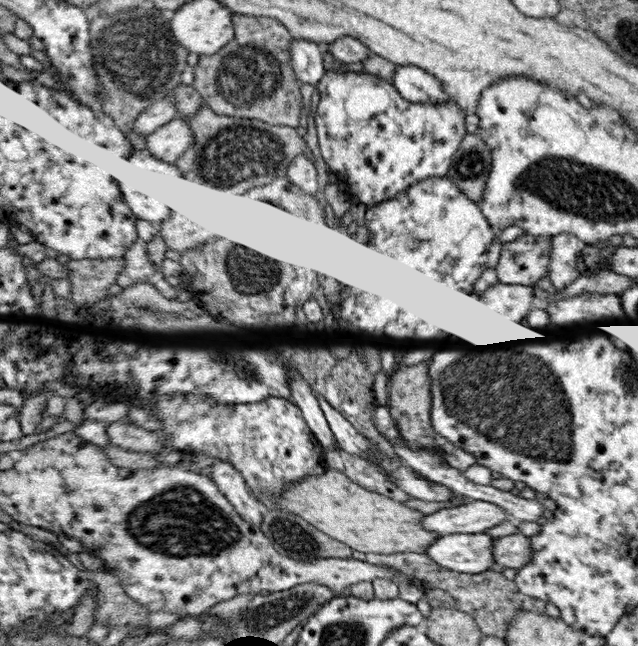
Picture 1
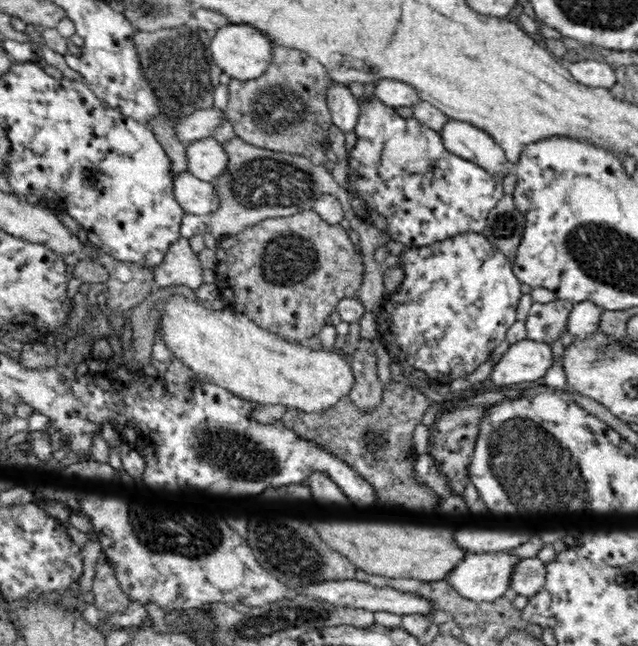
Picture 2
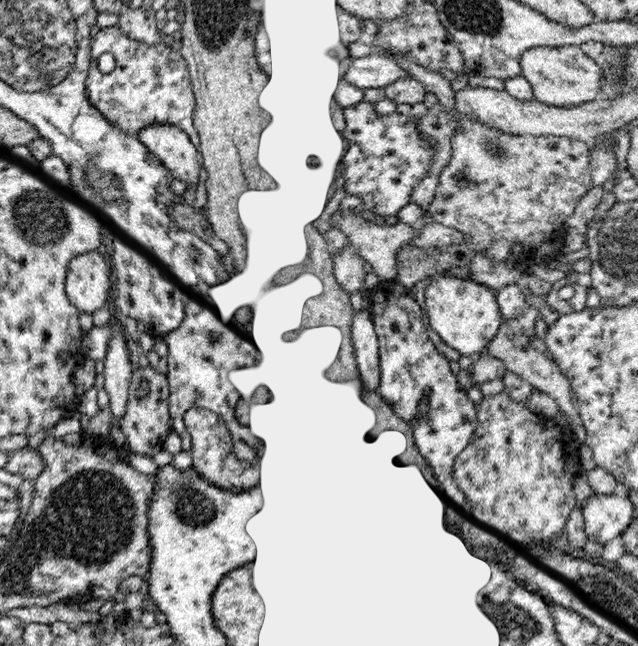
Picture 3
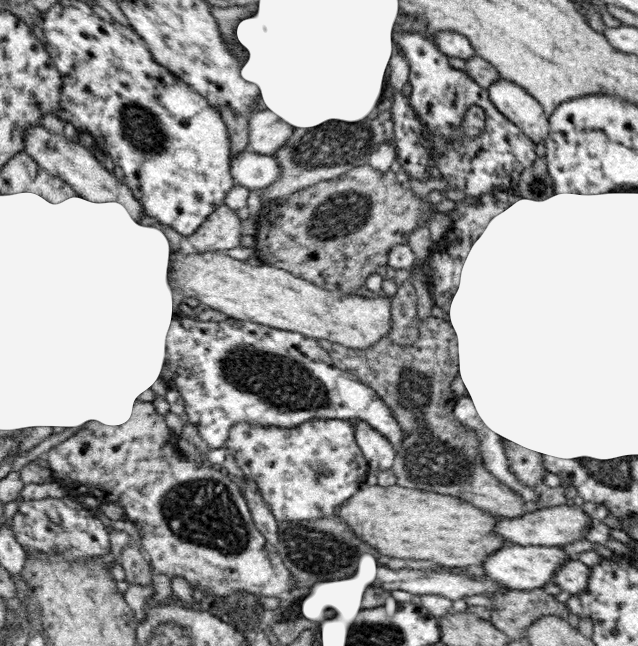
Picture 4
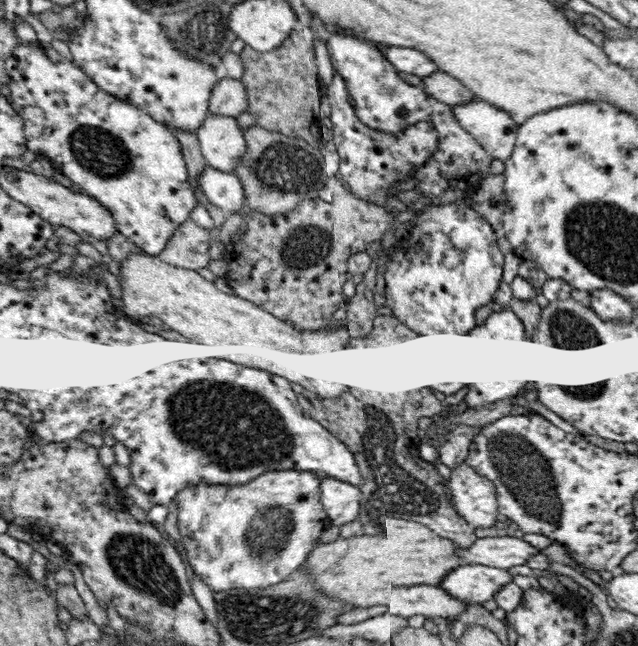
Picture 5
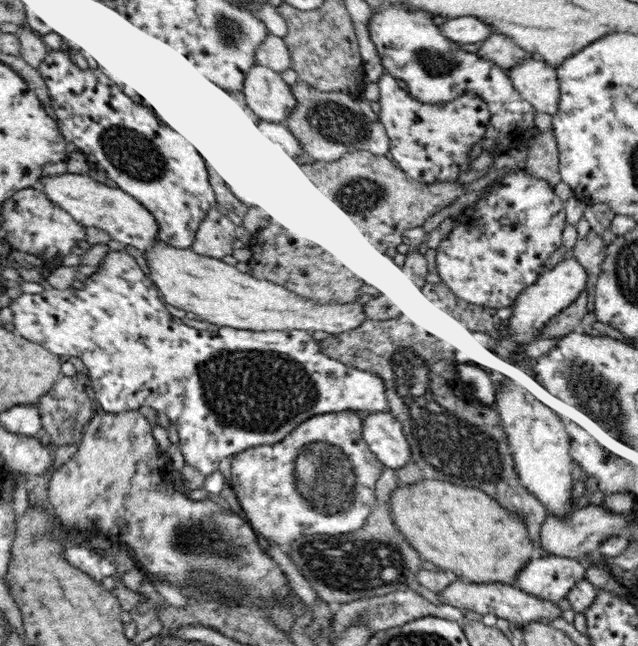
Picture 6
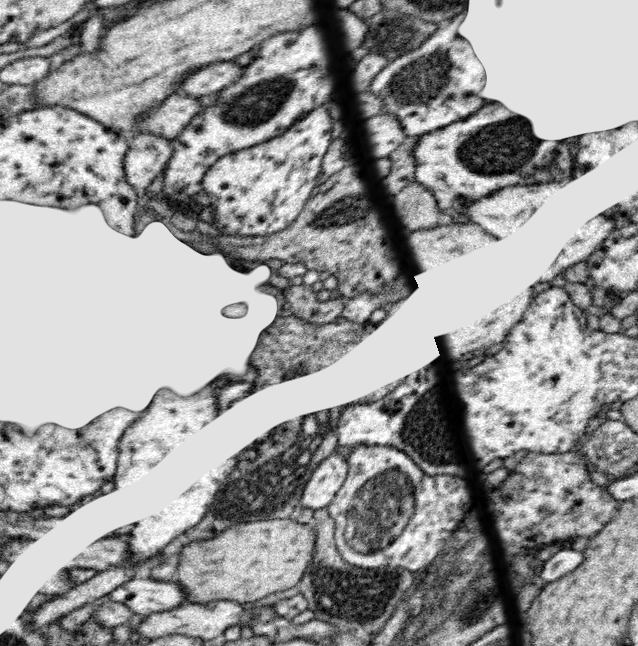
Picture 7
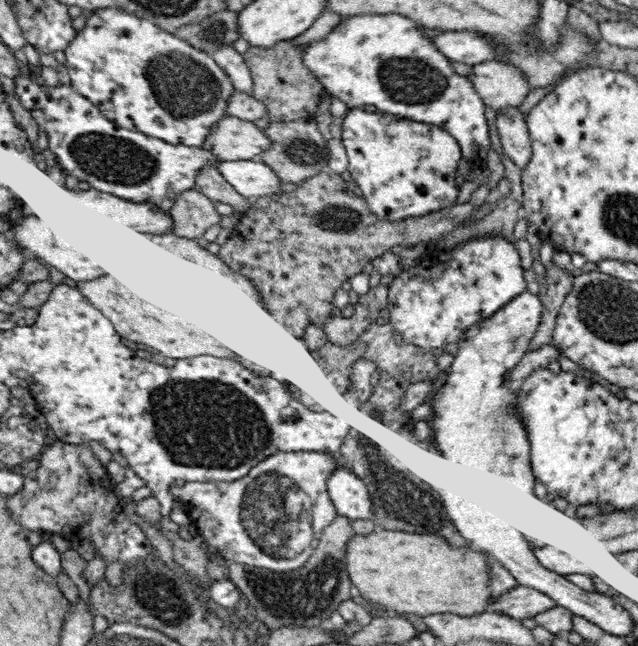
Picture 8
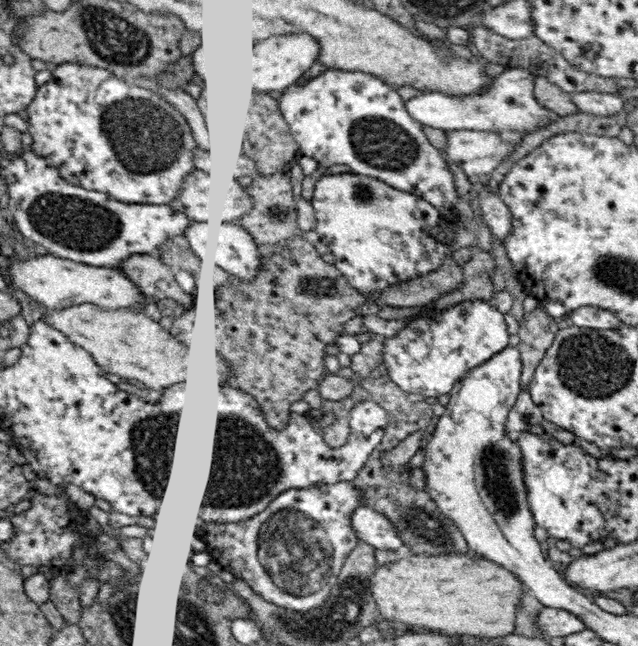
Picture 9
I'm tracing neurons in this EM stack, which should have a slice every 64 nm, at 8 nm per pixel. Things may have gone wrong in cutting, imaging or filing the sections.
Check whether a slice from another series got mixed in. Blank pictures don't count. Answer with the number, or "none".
3

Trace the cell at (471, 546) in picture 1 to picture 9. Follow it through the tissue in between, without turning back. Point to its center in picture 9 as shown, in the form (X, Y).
(554, 622)

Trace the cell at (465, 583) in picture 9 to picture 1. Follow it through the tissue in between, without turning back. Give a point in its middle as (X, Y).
(367, 521)

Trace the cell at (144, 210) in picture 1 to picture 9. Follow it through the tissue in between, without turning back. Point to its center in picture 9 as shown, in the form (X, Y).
(229, 245)

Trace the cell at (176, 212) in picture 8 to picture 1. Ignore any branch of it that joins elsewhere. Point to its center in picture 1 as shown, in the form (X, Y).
(139, 268)

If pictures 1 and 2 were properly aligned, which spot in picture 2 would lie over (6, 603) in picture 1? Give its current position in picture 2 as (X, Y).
(7, 581)

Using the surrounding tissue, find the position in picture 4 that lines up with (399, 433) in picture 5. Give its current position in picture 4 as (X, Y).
(435, 392)

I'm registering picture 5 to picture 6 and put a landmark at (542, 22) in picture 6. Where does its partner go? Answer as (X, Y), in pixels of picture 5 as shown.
(511, 73)

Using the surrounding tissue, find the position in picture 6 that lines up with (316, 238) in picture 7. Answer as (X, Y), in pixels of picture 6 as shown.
(393, 211)

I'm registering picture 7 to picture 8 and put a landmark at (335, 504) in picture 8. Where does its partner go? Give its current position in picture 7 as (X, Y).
(329, 497)

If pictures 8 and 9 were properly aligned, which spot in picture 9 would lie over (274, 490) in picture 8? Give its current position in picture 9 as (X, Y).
(292, 526)

